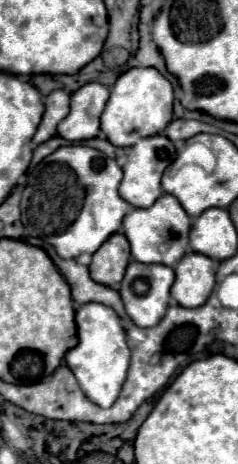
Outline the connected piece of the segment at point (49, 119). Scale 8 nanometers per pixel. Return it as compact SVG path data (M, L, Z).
M56 89L44 99L44 105L46 105L46 111L44 111L42 123L36 131L36 135L32 137L34 145L40 145L40 143L44 143L56 135L56 125L68 115L70 93L64 89Z

